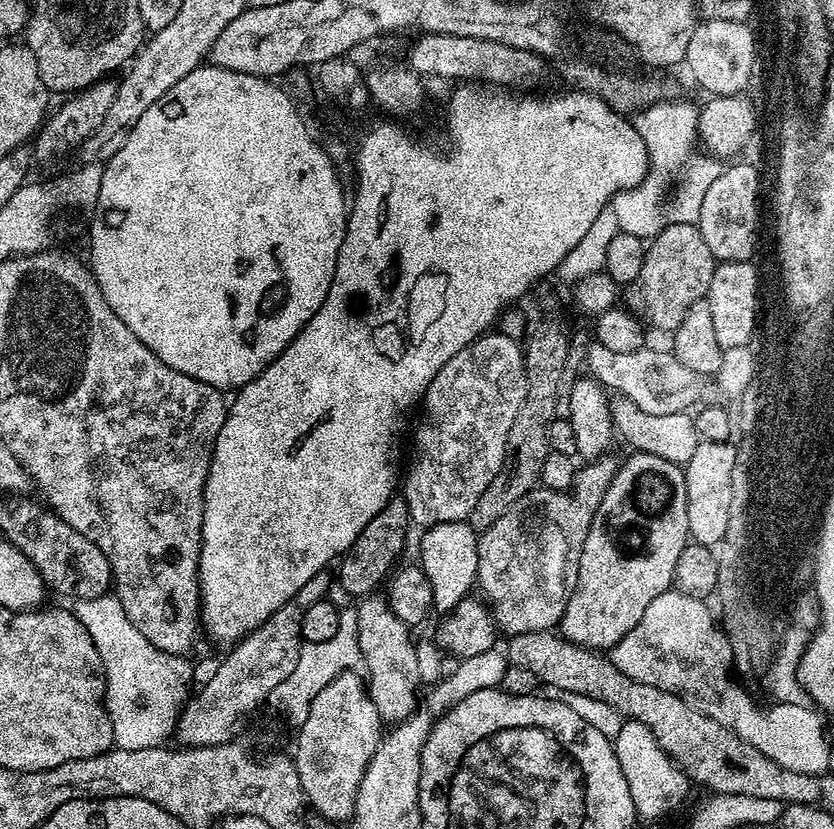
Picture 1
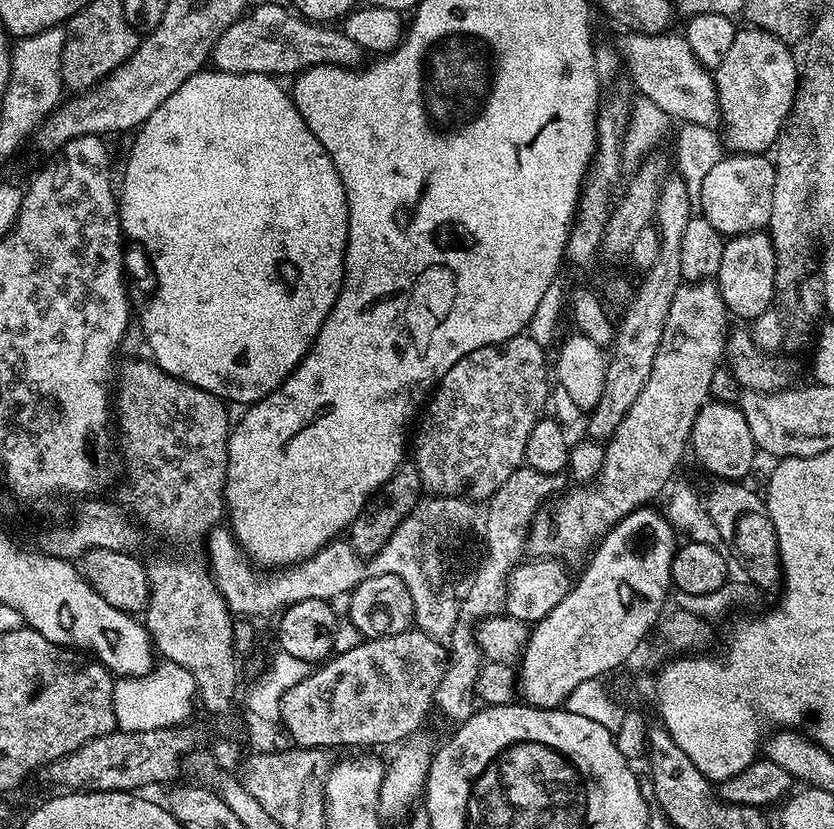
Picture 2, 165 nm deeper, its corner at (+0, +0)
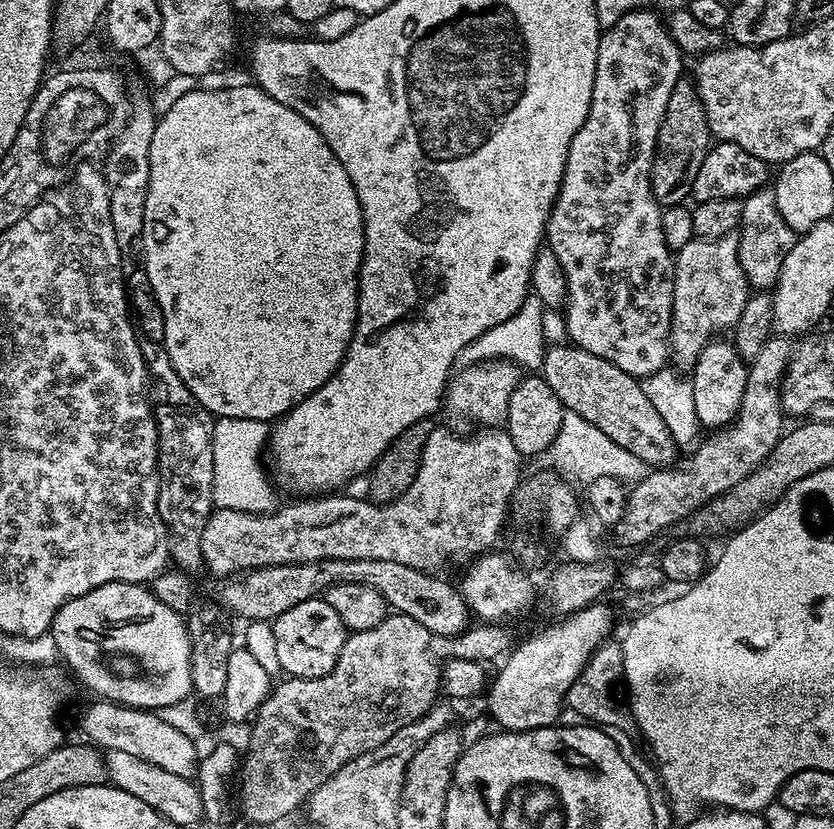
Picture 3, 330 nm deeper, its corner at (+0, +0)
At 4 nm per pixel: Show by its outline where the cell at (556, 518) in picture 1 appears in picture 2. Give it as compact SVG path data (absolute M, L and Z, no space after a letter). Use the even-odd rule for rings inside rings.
M688 282L681 286L677 293L674 294L674 300L670 303L669 313L666 315L665 329L662 330L661 344L657 348L657 354L654 355L653 369L650 370L649 380L645 384L645 388L637 396L637 400L630 406L627 413L621 420L621 424L617 427L610 440L607 441L604 449L604 461L602 462L602 470L596 476L596 479L591 484L573 487L573 492L565 491L559 498L553 499L550 506L552 506L552 513L541 511L539 515L531 523L530 527L530 544L533 548L536 547L537 553L544 554L547 548L553 548L555 555L560 558L568 558L571 552L587 553L603 536L608 533L608 529L613 528L618 521L626 514L630 514L635 508L643 508L649 502L654 501L661 495L666 480L671 476L677 475L680 464L680 459L683 458L684 452L686 456L686 449L689 447L692 438L692 427L694 426L694 418L698 418L698 414L702 410L702 406L709 403L710 396L708 391L712 388L712 379L716 376L716 367L722 364L722 355L726 350L726 331L724 326L730 321L730 313L728 307L724 304L724 299L720 293L719 288L712 282Z

